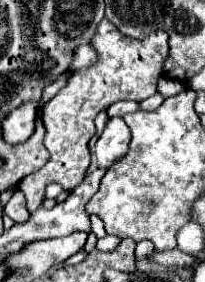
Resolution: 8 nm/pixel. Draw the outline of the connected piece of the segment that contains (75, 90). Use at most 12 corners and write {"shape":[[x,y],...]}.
{"shape":[[103,19],[97,61],[43,107],[49,161],[19,183],[29,213],[45,185],[89,167],[95,115],[157,91],[167,33],[125,37]]}

